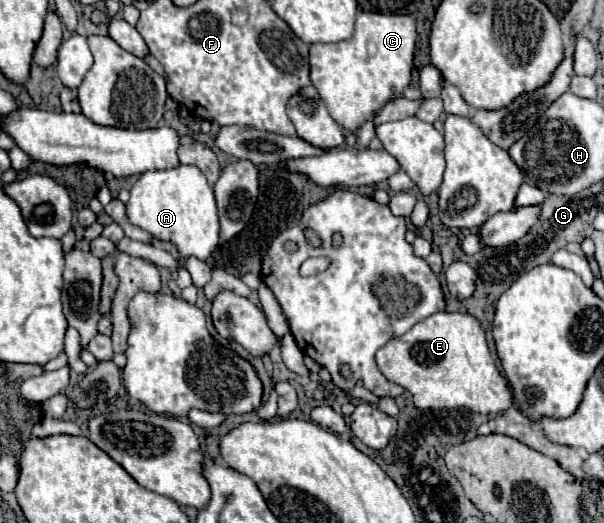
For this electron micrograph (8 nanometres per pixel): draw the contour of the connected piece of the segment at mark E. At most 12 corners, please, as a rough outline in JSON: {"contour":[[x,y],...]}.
{"contour":[[433,313],[375,361],[417,409],[491,415],[515,393],[481,321]]}

